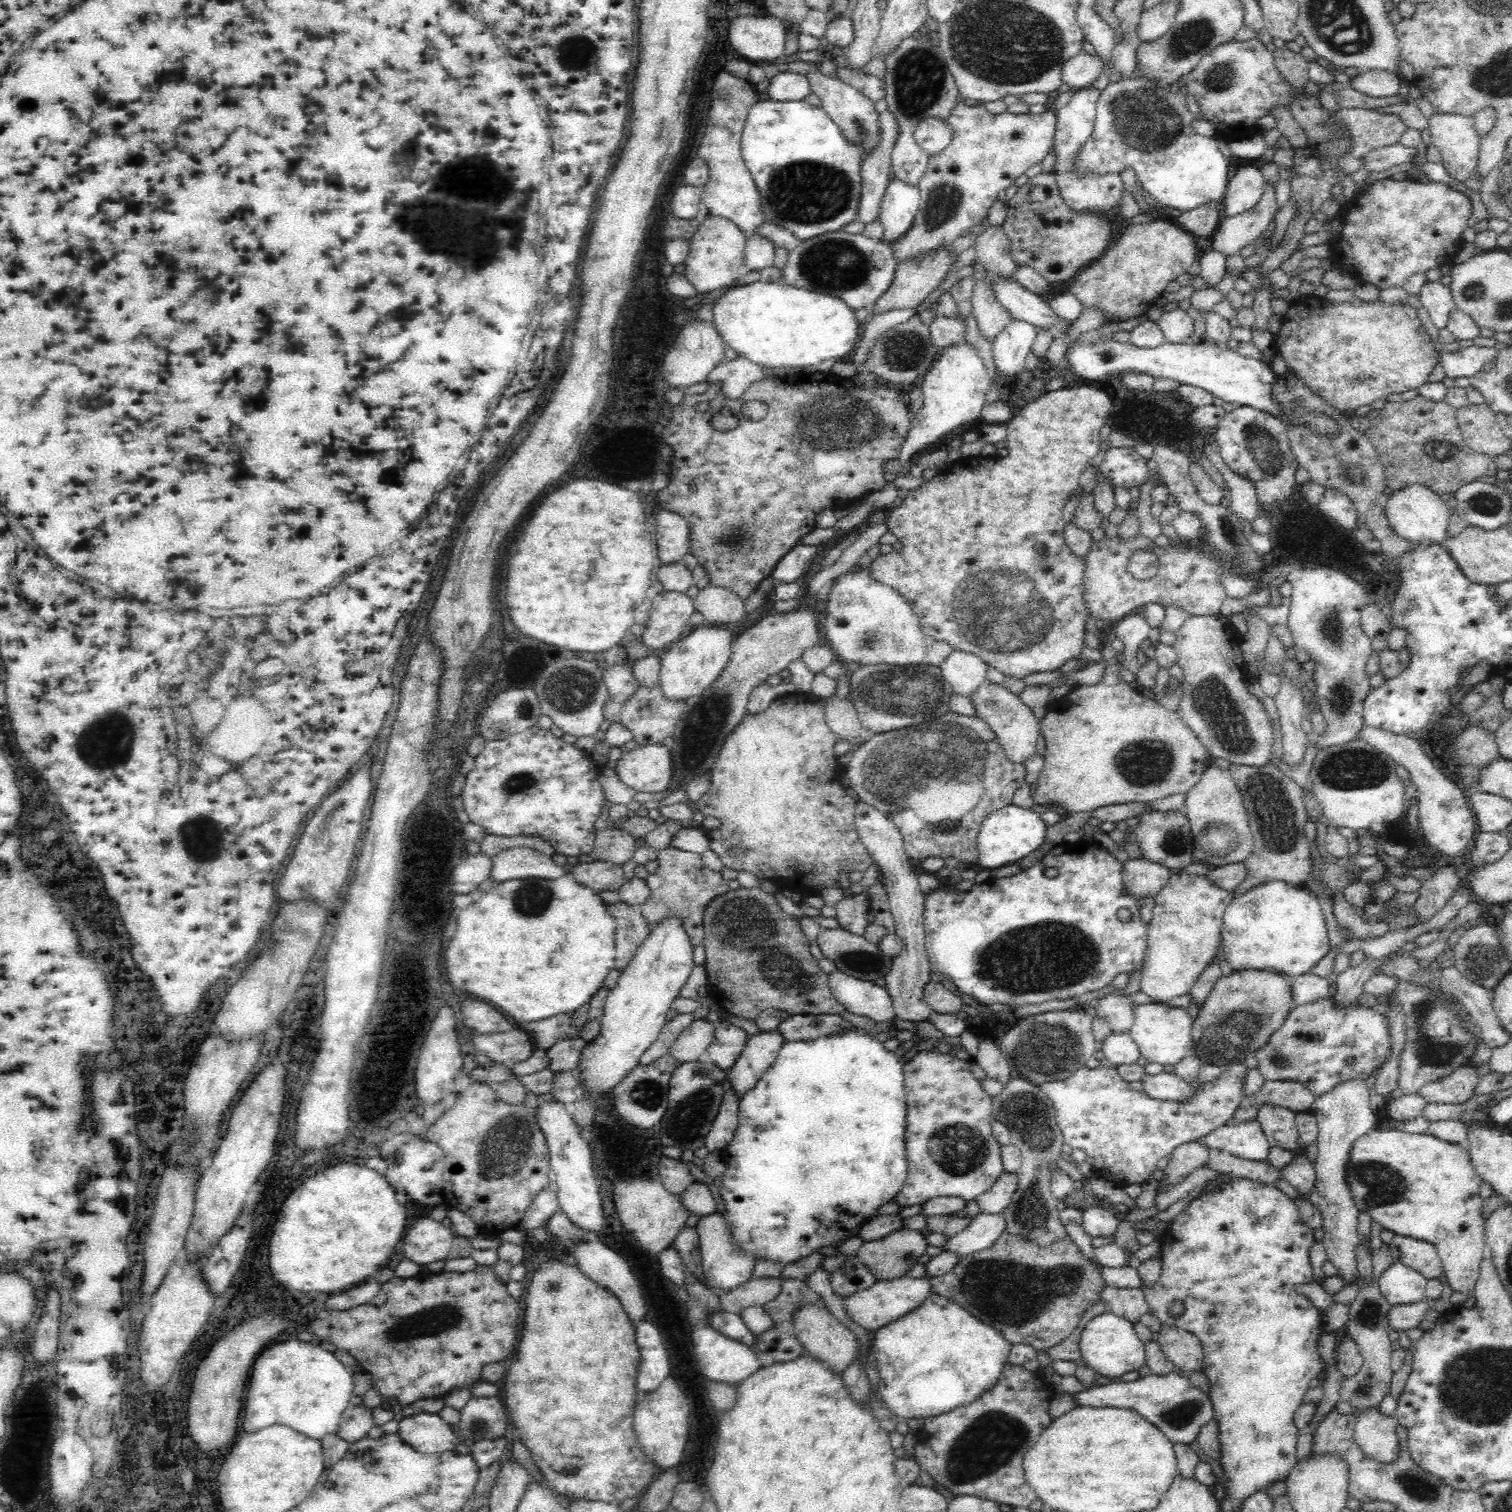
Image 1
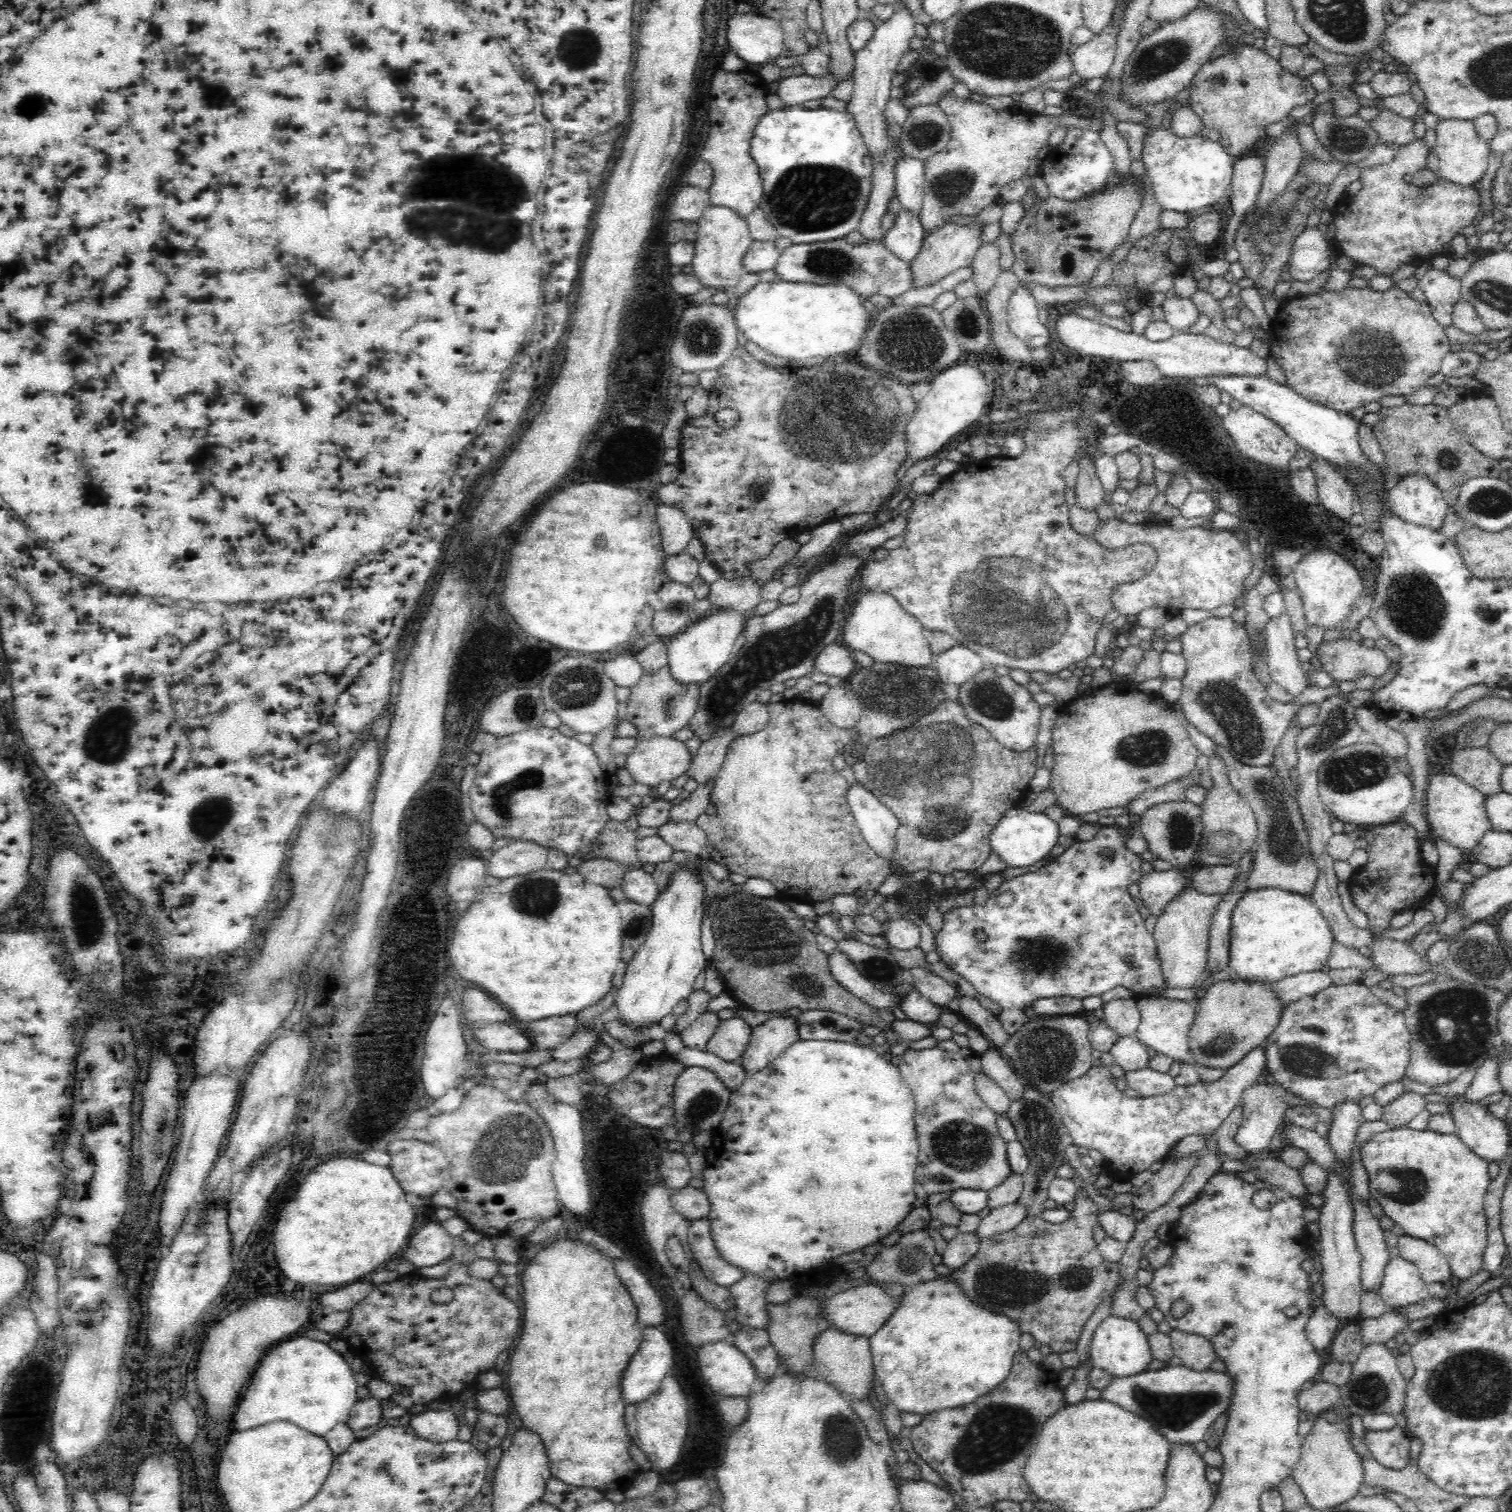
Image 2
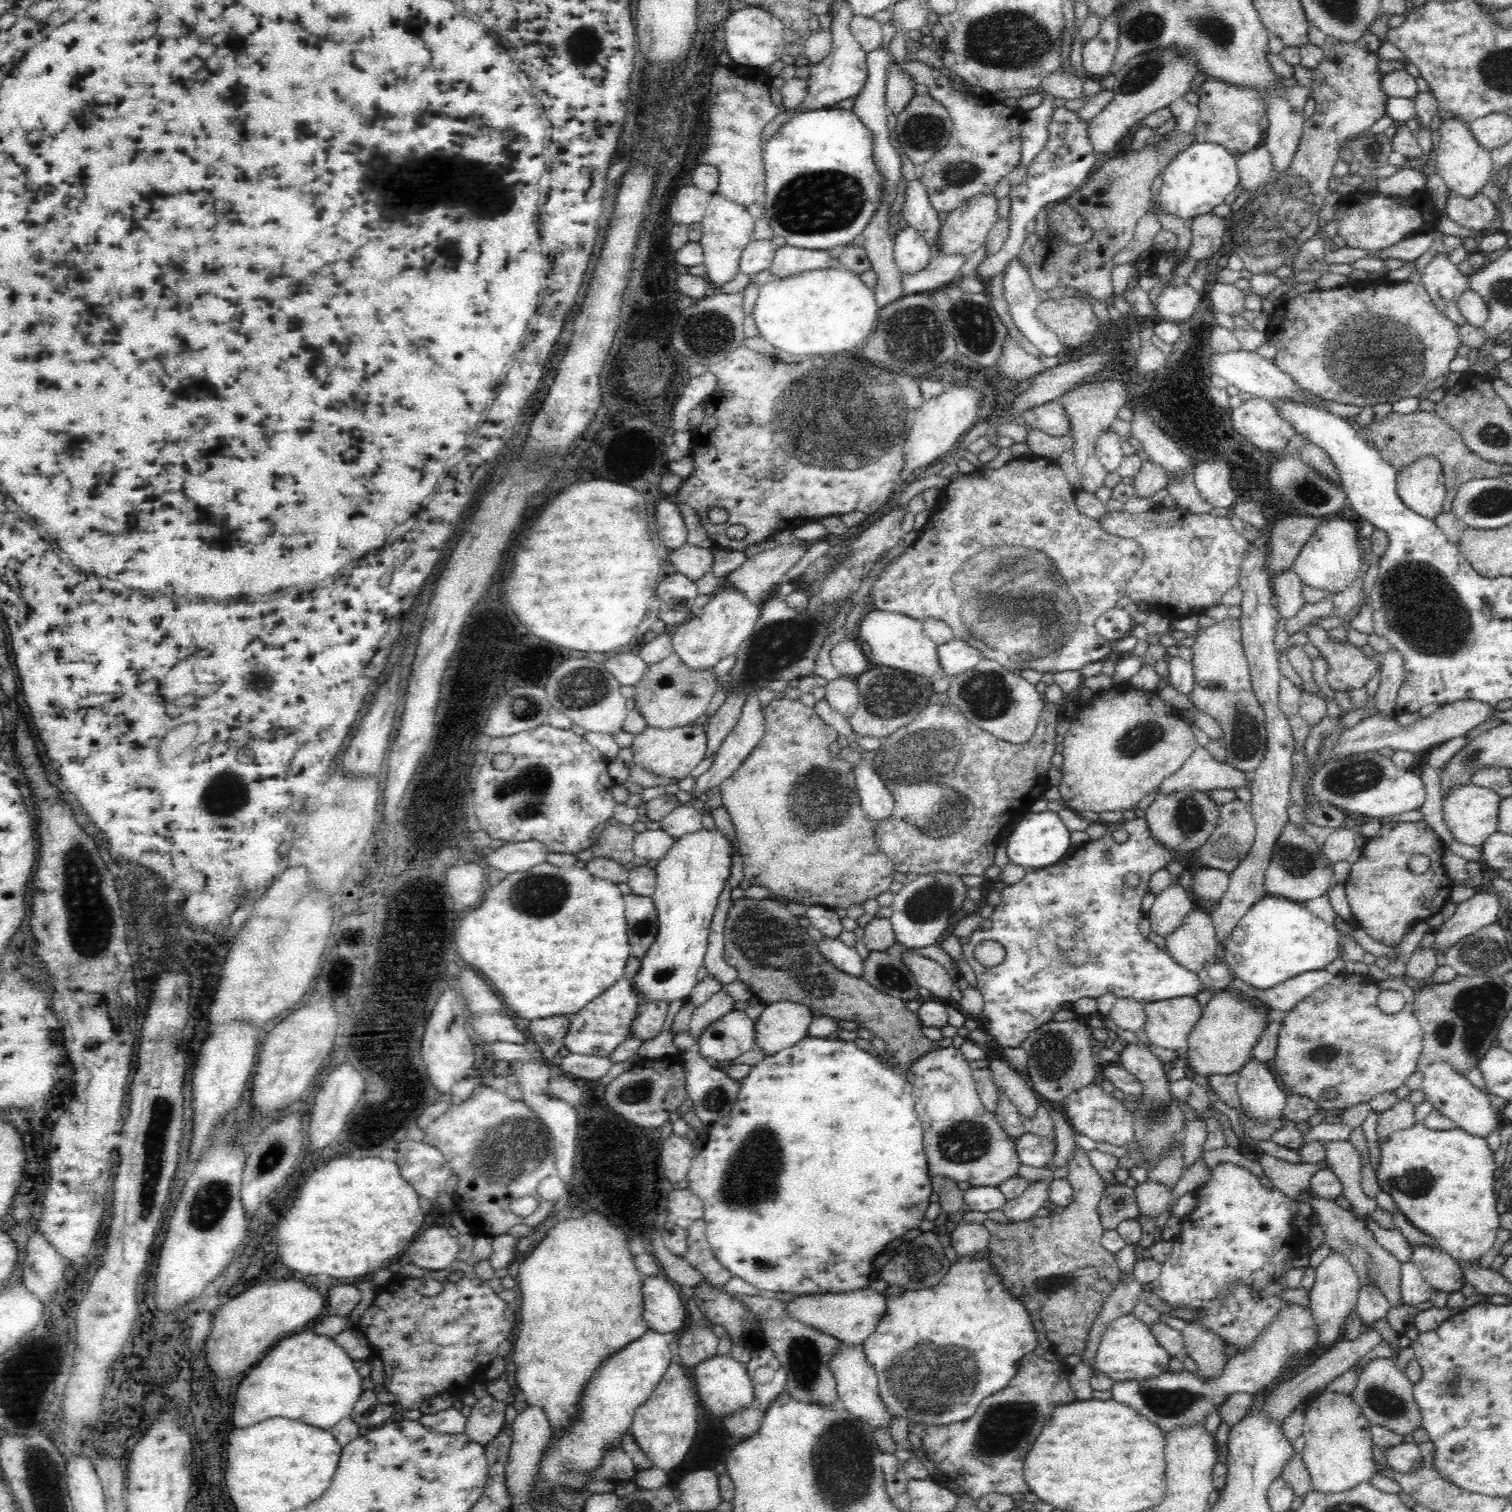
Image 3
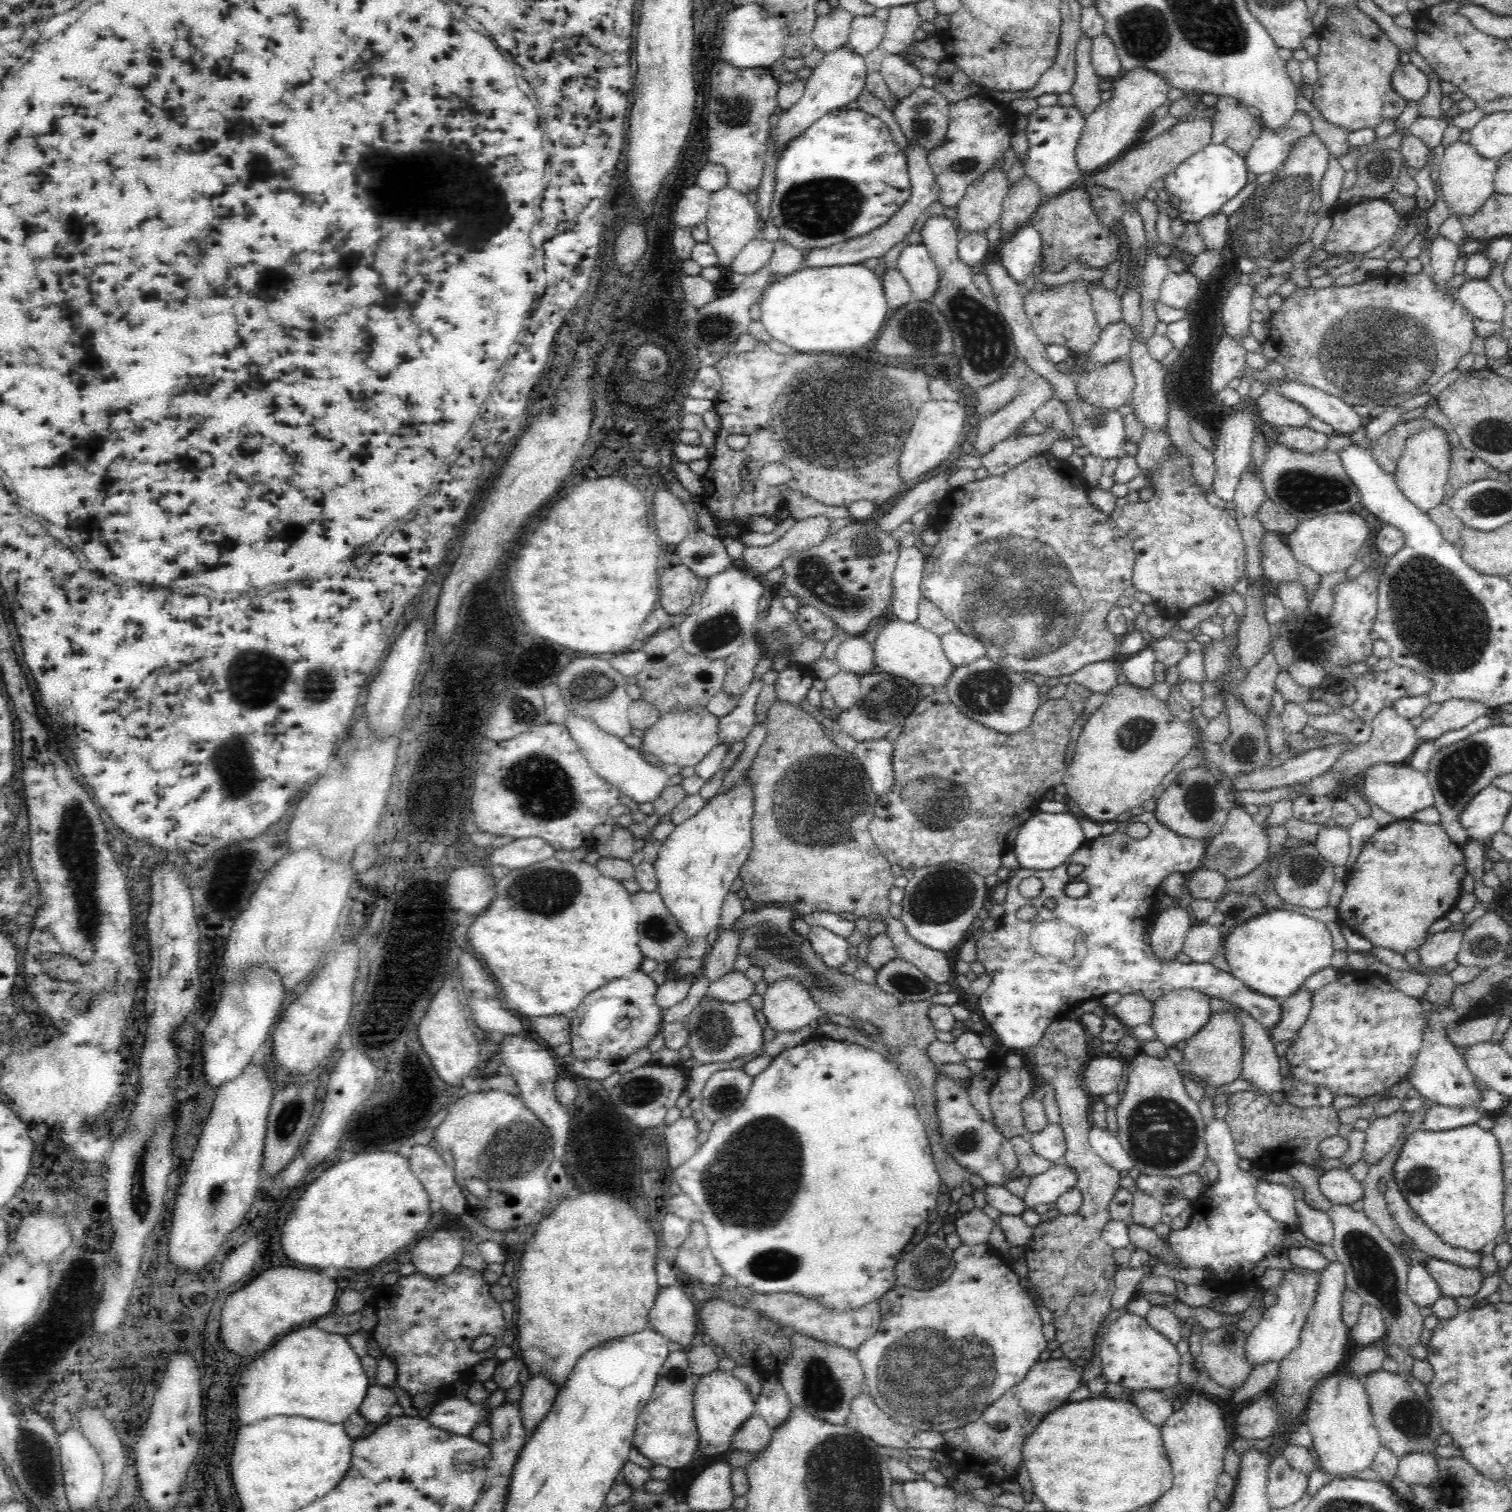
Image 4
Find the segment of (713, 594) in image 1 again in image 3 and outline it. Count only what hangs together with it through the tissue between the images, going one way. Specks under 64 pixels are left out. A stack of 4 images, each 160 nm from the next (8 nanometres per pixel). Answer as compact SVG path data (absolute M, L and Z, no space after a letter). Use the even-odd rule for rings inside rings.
M778 545L774 550L746 559L736 570L727 574L721 583L735 588L748 602L761 605L770 596L772 586L804 556L807 549L806 545Z

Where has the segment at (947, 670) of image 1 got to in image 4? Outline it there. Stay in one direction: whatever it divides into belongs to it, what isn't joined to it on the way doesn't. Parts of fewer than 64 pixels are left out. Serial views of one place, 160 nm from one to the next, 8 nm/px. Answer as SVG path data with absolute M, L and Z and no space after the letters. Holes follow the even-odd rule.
M954 629L940 636L941 647L954 666L964 666L984 657L984 644L980 640Z

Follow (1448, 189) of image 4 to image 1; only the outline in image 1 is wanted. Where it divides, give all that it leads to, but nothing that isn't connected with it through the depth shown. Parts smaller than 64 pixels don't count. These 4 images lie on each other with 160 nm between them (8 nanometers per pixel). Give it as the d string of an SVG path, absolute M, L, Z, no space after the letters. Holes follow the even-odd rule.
M1434 113L1428 128L1431 144L1438 148L1448 174L1459 181L1470 177L1481 147L1473 116Z

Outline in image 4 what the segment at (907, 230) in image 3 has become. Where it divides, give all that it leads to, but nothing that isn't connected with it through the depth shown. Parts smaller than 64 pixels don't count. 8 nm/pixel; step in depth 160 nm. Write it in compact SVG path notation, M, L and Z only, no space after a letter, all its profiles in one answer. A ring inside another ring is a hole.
M921 242L908 244L902 249L897 257L897 268L909 283L915 299L932 299L932 292L939 282L939 272Z

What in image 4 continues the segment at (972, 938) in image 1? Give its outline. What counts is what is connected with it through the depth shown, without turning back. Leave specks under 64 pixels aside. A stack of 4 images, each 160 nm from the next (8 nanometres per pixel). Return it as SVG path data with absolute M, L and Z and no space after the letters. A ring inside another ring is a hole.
M1144 811L1144 813L1140 815L1130 815L1127 820L1117 822L1117 828L1108 835L1099 834L1096 838L1093 839L1085 839L1085 843L1076 850L1076 852L1072 853L1067 862L1060 864L1060 866L1056 866L1052 870L1041 870L1036 871L1034 869L1016 869L1012 871L1007 881L1007 894L1005 899L1003 900L1004 913L997 921L997 928L990 933L985 933L978 942L975 942L976 945L976 962L979 962L986 971L985 973L991 977L991 984L986 988L986 991L982 996L980 996L980 1006L978 1009L979 1014L981 1015L982 1021L992 1032L994 1032L994 1036L1002 1042L1002 1046L1006 1046L1006 1048L1014 1048L1014 1049L1022 1049L1026 1047L1034 1047L1035 1044L1038 1044L1040 1038L1042 1038L1044 1031L1052 1022L1059 1021L1062 1018L1065 1018L1072 1010L1081 1006L1086 1001L1097 1000L1101 998L1103 995L1107 993L1119 993L1121 996L1126 994L1136 994L1138 996L1142 996L1145 1000L1154 1001L1159 999L1160 996L1164 994L1168 994L1168 992L1176 992L1180 990L1196 990L1197 992L1203 993L1205 996L1210 998L1218 998L1219 1000L1224 1000L1229 1004L1234 1004L1238 1009L1248 1013L1248 1015L1252 1016L1254 1020L1257 1020L1261 1025L1264 1025L1264 1028L1272 1028L1272 1026L1276 1026L1276 1020L1280 1020L1280 1011L1281 1004L1280 1000L1274 999L1273 997L1268 997L1260 994L1260 992L1255 992L1245 986L1240 979L1234 977L1231 973L1227 974L1226 972L1221 972L1220 970L1215 970L1213 965L1210 963L1206 964L1183 964L1182 962L1178 962L1176 960L1166 961L1160 959L1160 957L1156 957L1156 953L1152 951L1151 944L1146 944L1144 942L1143 934L1145 928L1149 926L1150 922L1154 919L1155 913L1153 912L1153 907L1155 906L1155 901L1157 900L1156 895L1158 892L1158 884L1168 876L1168 874L1172 874L1173 872L1183 872L1190 873L1194 869L1198 869L1202 866L1202 856L1205 854L1206 846L1208 841L1204 839L1189 839L1186 837L1178 836L1174 831L1164 827L1156 817L1154 817L1154 813L1150 811ZM1130 822L1144 822L1146 826L1149 827L1149 833L1145 838L1142 839L1134 839L1128 835L1126 835L1126 826L1130 824ZM1070 864L1082 864L1084 866L1083 871L1077 876L1070 876L1066 871L1068 865ZM1029 876L1036 876L1040 878L1042 881L1042 888L1040 894L1033 898L1024 897L1018 891L1018 885L1024 878L1028 878ZM1084 880L1086 884L1089 886L1088 893L1081 898L1071 898L1068 897L1064 893L1064 885L1068 884L1068 882L1078 882ZM1046 898L1056 898L1056 908L1053 910L1048 910L1045 907L1042 907L1042 902L1046 900ZM1030 905L1035 908L1036 914L1032 918L1032 920L1024 922L1019 921L1016 917L1017 911L1026 906Z

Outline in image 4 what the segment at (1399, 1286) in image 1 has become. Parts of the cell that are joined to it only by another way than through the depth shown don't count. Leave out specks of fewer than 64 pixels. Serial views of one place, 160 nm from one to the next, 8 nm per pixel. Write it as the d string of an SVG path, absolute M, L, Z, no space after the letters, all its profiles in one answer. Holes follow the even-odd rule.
M1416 1260L1409 1264L1407 1293L1419 1307L1431 1306L1441 1295L1436 1281L1430 1277L1424 1264Z

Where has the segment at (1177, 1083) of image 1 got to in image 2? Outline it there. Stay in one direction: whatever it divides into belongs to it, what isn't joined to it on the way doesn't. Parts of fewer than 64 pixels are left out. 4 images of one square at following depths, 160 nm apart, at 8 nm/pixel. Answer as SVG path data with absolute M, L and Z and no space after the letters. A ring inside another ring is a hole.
M1151 1068L1126 1071L1127 1086L1136 1090L1142 1097L1158 1096L1170 1092L1177 1084L1175 1078L1164 1072Z

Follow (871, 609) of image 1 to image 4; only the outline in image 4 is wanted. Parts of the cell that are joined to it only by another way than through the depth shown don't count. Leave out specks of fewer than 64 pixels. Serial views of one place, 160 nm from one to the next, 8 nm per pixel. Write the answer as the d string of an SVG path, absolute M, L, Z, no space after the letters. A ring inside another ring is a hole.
M889 615L872 644L874 664L891 675L901 676L911 683L944 687L954 665L941 647L940 636L922 628L917 622L906 622Z

